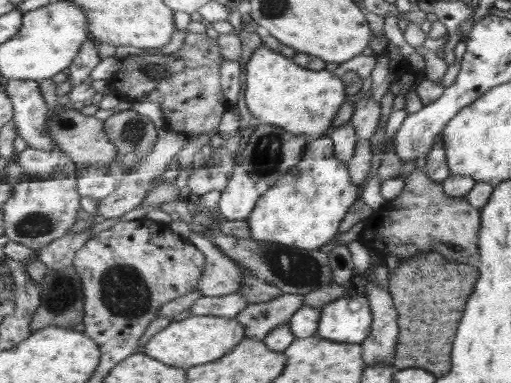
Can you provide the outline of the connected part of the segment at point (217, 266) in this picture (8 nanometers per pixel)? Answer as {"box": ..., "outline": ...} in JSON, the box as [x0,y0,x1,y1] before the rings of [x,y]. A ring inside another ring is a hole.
{"box":[189,232,243,297],"outline":[[[192,232],[189,240],[200,247],[207,256],[207,264],[204,266],[204,276],[201,277],[199,291],[205,296],[212,297],[225,296],[239,291],[241,282],[243,282],[243,274],[238,263],[225,256],[202,232]]]}

